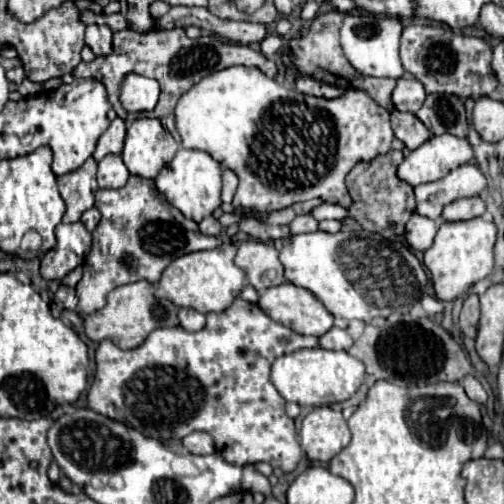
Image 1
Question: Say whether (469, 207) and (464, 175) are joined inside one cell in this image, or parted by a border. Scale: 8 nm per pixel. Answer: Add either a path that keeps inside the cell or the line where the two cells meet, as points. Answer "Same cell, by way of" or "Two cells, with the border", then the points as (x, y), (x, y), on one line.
Two cells, with the border (441, 221), (440, 217), (443, 208), (447, 204), (450, 204), (451, 202), (458, 200), (459, 198), (470, 198), (473, 196), (479, 196)

